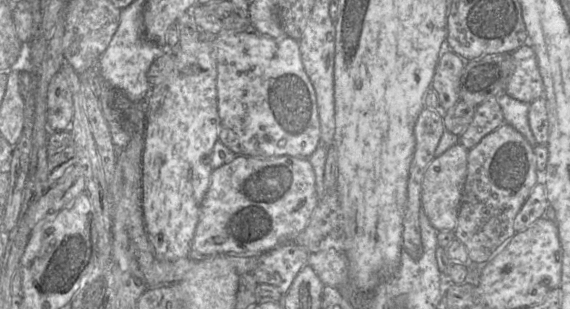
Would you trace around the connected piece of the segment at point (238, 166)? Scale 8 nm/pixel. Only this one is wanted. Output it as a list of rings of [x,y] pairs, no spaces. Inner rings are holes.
[[[237,155],[234,160],[212,172],[192,240],[191,255],[260,255],[283,243],[293,242],[306,227],[317,203],[314,168],[307,158],[289,155],[269,158]]]

